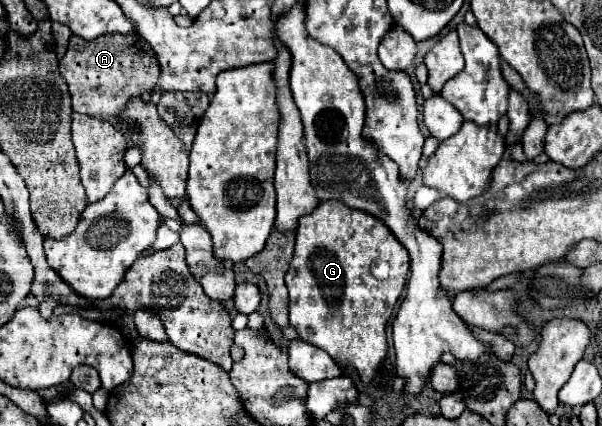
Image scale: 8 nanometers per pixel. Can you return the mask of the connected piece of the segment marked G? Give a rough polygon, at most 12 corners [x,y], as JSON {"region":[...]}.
{"region":[[323,201],[299,219],[289,321],[365,383],[407,249]]}

